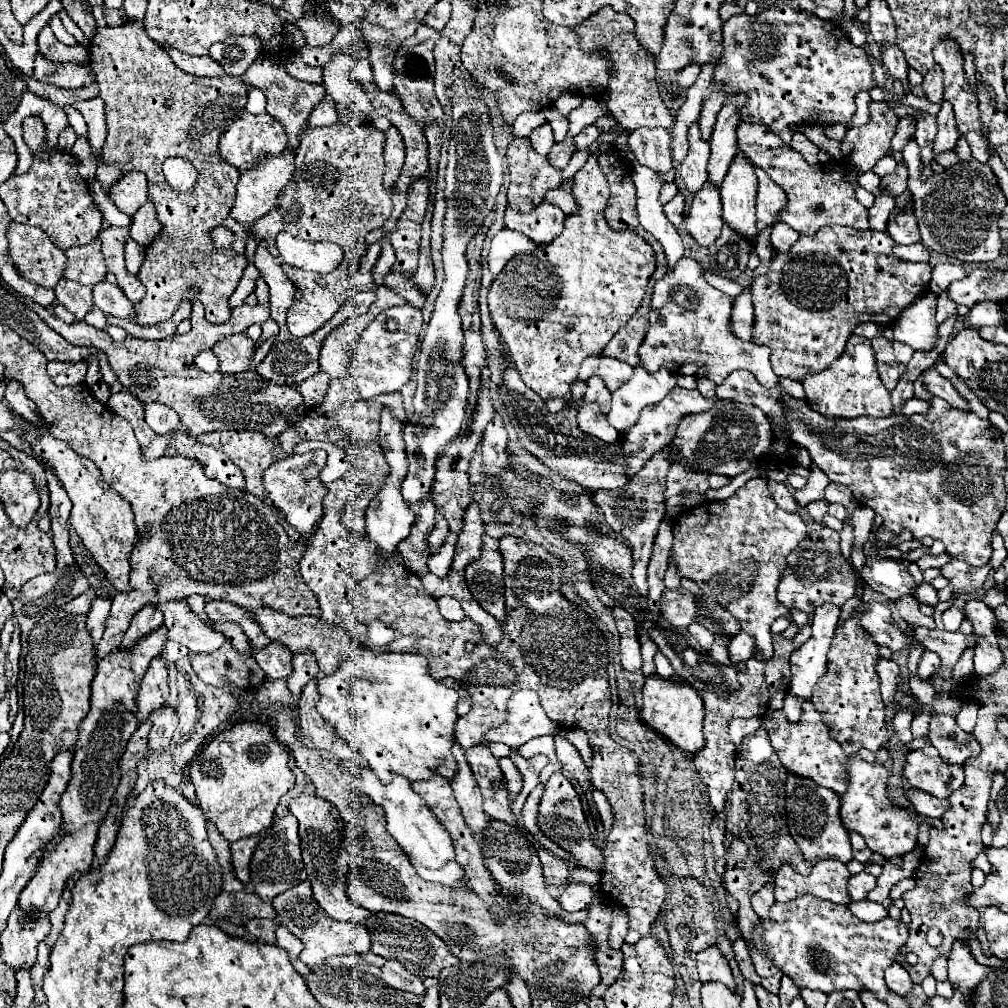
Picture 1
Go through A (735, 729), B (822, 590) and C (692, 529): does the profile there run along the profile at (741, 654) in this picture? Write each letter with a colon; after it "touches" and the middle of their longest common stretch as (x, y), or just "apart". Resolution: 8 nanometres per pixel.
A: apart
B: apart
C: touches (753, 638)

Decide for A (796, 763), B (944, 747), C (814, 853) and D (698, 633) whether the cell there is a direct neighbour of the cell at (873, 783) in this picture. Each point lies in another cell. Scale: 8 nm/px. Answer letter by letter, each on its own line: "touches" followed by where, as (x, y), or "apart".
A: touches (848, 775)
B: apart
C: touches (840, 815)
D: apart

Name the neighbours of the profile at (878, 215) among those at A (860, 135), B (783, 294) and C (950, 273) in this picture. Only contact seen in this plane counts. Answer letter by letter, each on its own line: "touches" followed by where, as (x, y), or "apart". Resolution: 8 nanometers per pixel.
A: touches (868, 218)
B: touches (877, 229)
C: apart

